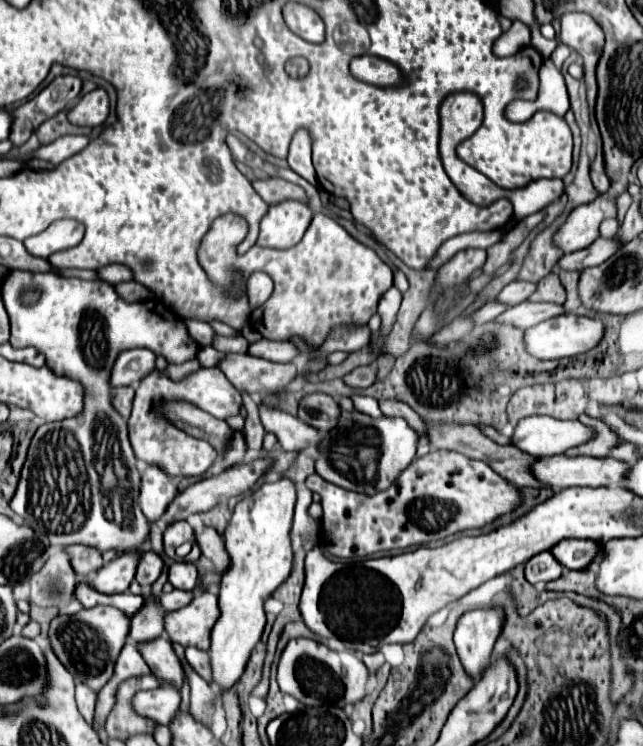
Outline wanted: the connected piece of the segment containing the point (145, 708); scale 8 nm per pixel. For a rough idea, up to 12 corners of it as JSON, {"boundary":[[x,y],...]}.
{"boundary":[[172,687],[138,691],[134,713],[168,725],[180,705]]}

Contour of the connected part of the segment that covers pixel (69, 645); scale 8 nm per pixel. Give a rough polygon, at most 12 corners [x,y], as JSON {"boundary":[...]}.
{"boundary":[[114,607],[54,617],[52,651],[94,693],[112,677],[130,619]]}

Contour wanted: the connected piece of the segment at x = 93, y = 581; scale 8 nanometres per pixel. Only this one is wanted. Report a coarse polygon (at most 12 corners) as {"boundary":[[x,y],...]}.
{"boundary":[[150,543],[104,563],[86,583],[100,593],[122,593]]}

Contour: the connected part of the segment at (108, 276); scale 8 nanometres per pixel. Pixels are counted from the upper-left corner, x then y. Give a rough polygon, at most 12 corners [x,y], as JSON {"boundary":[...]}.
{"boundary":[[106,265],[98,269],[102,281],[112,285],[132,281],[126,265]]}

